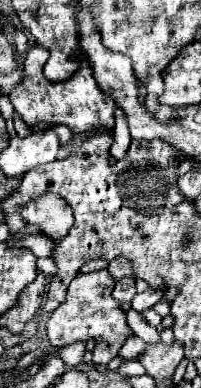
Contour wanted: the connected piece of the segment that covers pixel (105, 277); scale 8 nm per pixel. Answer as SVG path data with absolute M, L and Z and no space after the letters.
M108 270L78 274L68 286L66 300L52 312L48 320L48 338L52 346L62 348L74 342L88 342L92 338L96 340L96 354L92 358L92 366L106 366L112 358L116 358L126 338L132 336L132 330L126 322L126 312L112 296L112 288L114 280Z

